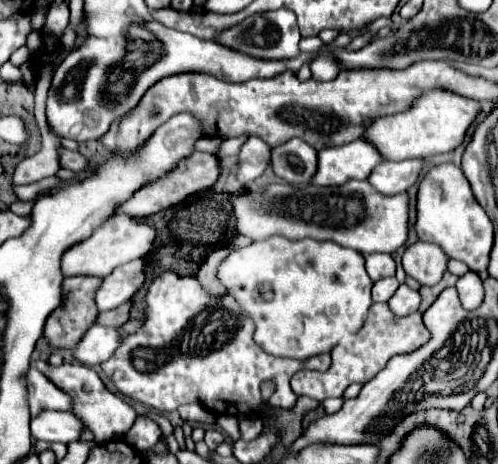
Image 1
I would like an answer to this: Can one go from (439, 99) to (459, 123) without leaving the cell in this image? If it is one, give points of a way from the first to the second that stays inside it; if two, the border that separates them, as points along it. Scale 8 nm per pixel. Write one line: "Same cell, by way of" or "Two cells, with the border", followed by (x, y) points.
Same cell, by way of (447, 111)

